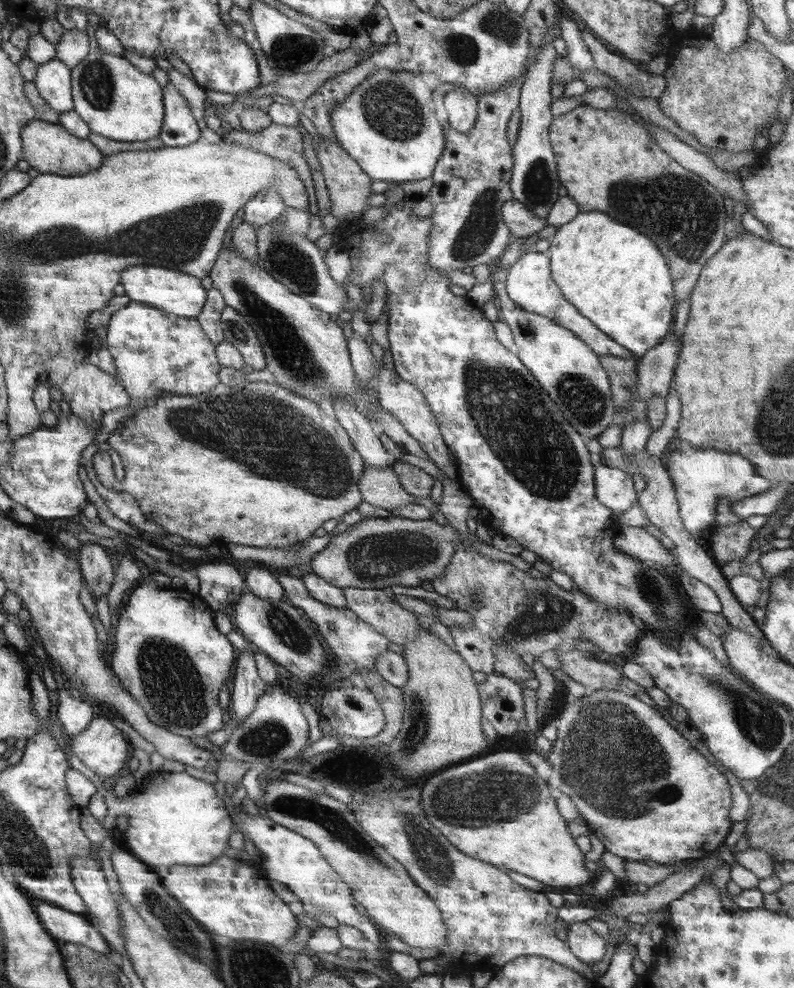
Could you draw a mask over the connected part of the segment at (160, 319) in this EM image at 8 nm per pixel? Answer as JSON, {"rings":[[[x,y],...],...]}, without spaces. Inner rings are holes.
{"rings":[[[131,300],[110,316],[106,330],[108,333],[105,347],[114,358],[116,378],[134,400],[157,400],[162,392],[196,396],[210,392],[220,384],[222,367],[216,360],[216,345],[206,338],[196,318],[176,316],[174,313],[170,314],[151,305]]]}

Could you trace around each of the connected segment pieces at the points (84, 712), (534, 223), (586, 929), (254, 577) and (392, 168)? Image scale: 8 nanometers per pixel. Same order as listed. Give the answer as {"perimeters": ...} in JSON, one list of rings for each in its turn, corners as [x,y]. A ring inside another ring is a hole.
{"perimeters":[[[[62,690],[59,693],[56,716],[62,722],[64,730],[72,735],[82,734],[88,728],[88,724],[94,720],[95,714],[88,702],[72,698],[66,690]]],[[[512,200],[503,207],[503,219],[510,227],[510,233],[517,238],[536,234],[548,224],[547,217],[539,218],[530,208],[517,200]]],[[[574,922],[566,926],[566,942],[582,962],[593,965],[606,956],[606,940],[588,926],[587,922]]],[[[249,564],[243,576],[247,590],[260,598],[269,601],[286,600],[283,586],[264,566]]],[[[376,70],[366,76],[334,110],[330,110],[330,121],[335,136],[348,154],[357,160],[361,170],[372,180],[384,180],[398,184],[420,181],[433,177],[433,171],[444,153],[444,128],[436,116],[434,92],[426,86],[420,72],[408,70]]]]}

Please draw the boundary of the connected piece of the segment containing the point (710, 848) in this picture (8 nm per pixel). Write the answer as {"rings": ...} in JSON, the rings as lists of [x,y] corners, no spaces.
{"rings":[[[598,690],[587,691],[584,696],[581,695],[579,698],[568,693],[564,696],[562,707],[556,715],[557,738],[553,741],[550,753],[543,755],[545,760],[550,761],[553,766],[552,774],[547,781],[550,786],[554,786],[557,793],[570,796],[572,802],[576,804],[578,812],[584,817],[591,834],[598,836],[606,851],[610,851],[624,860],[643,863],[654,860],[660,865],[676,865],[688,860],[699,861],[718,851],[732,828],[732,820],[728,816],[730,806],[732,806],[730,784],[728,784],[726,776],[714,764],[710,764],[696,748],[692,748],[692,744],[680,732],[676,732],[676,728],[672,728],[668,724],[668,720],[664,720],[664,716],[660,712],[650,708],[648,703],[638,700],[638,697],[628,696],[622,691]]]}

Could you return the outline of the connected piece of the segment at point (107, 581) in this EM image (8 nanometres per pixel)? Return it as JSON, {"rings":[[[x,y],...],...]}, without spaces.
{"rings":[[[93,541],[82,542],[78,548],[78,558],[85,575],[88,591],[98,600],[100,596],[108,594],[114,580],[114,566],[106,548]]]}

